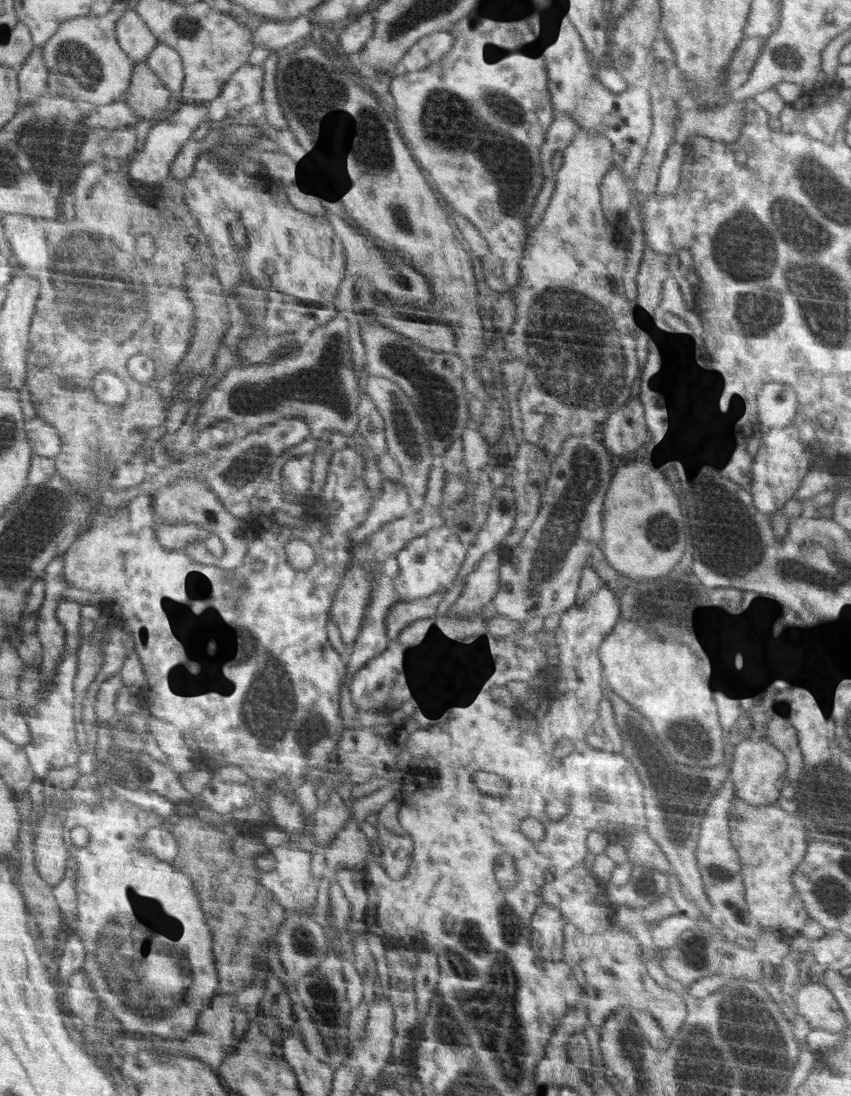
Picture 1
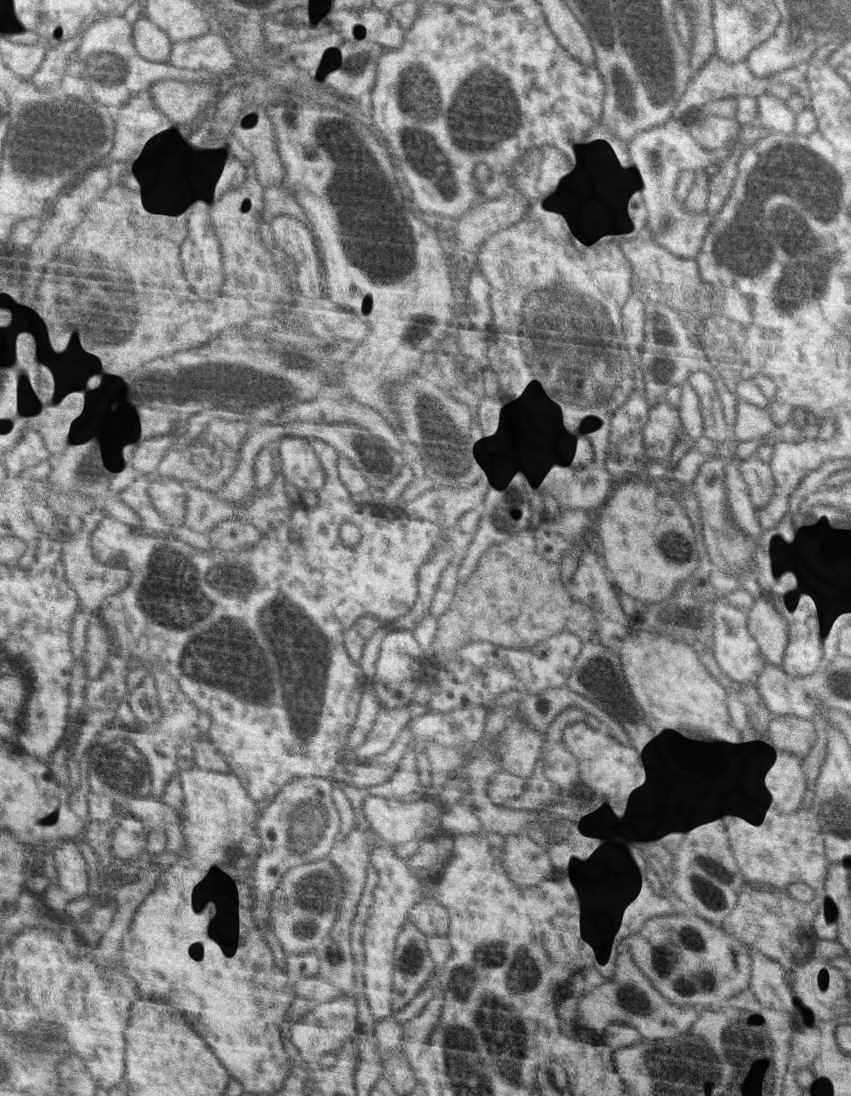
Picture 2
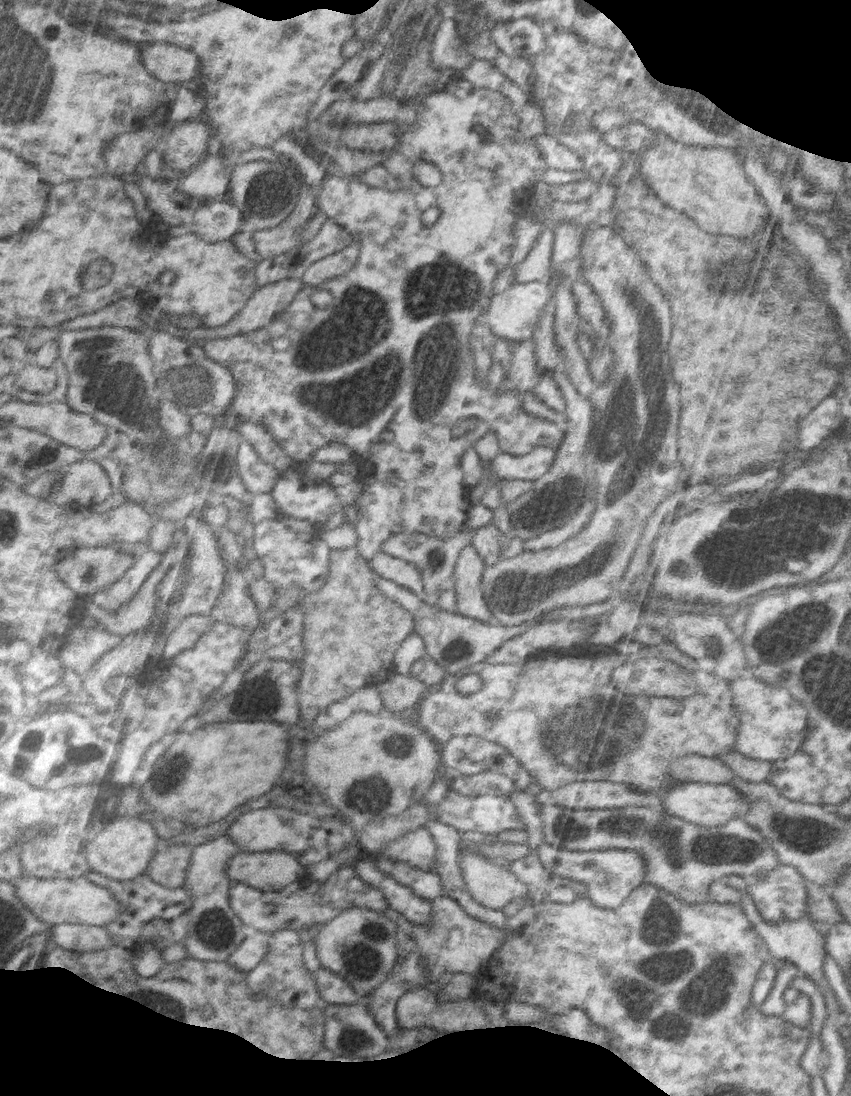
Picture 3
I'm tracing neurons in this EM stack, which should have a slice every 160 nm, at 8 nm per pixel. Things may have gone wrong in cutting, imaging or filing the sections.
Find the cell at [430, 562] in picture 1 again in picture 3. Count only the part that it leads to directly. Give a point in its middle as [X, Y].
[384, 372]

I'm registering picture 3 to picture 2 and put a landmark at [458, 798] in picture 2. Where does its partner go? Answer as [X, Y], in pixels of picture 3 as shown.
[174, 530]

